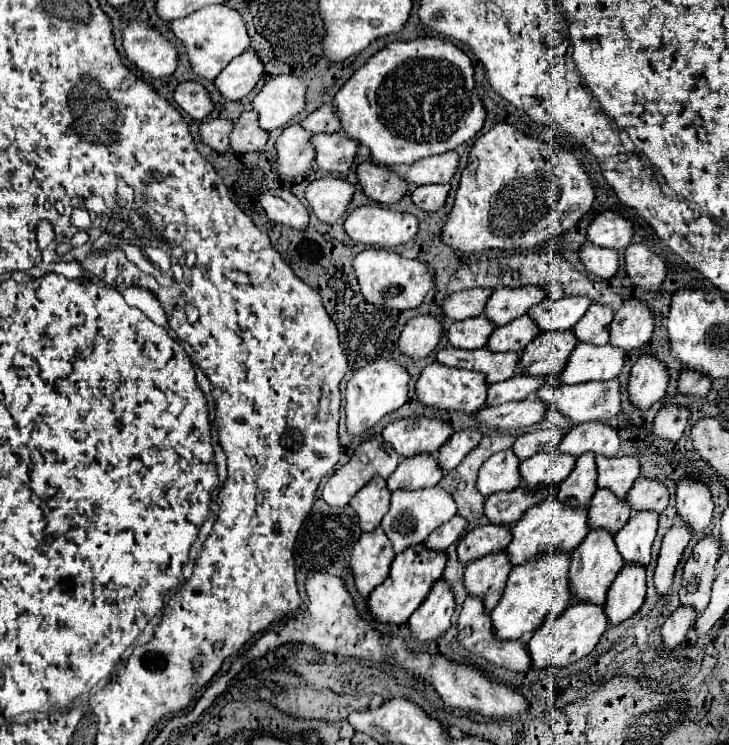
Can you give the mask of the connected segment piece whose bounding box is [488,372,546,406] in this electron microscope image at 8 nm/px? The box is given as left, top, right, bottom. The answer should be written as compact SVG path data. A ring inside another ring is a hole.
M516 372L510 380L490 384L490 388L488 388L488 404L498 406L498 404L504 404L504 402L524 400L532 392L536 392L536 388L540 388L540 384L544 384L544 380L546 378L538 378L538 376L532 378L532 376L524 374L524 372Z

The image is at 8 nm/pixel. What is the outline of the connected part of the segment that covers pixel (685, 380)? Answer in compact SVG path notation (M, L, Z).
M684 368L678 378L678 390L688 396L706 396L710 390L710 382L712 380L708 380L708 376L700 372L686 372Z

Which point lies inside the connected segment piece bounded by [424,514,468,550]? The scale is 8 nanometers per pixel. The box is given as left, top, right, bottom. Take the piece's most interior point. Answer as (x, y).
(447, 534)

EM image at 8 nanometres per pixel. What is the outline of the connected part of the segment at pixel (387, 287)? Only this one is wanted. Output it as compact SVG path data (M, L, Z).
M362 250L354 258L354 270L364 298L372 304L384 304L388 308L418 308L424 302L424 296L434 288L434 272L426 262L408 260L392 250Z

